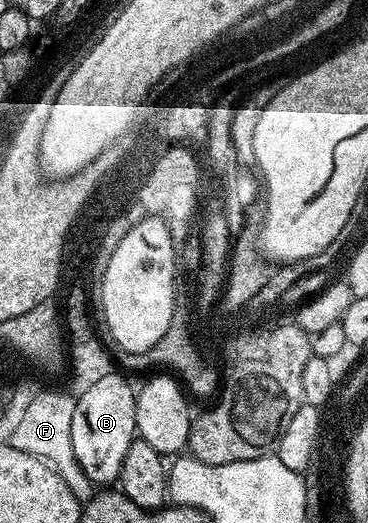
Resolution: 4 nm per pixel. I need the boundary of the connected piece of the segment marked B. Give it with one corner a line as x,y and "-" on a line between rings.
119,372
102,377
93,388
89,388
84,394
78,395
75,399
72,418
72,442
73,453
77,463
85,472
85,476
94,483
96,487
103,488
114,483
121,472
121,464
125,460
125,452
129,444
135,441
137,431
135,429
135,395
136,391
122,378
124,375

